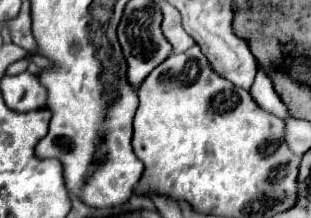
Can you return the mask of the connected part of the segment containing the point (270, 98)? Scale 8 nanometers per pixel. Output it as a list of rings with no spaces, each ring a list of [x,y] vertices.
[[[257,73],[255,83],[253,83],[253,87],[249,89],[249,93],[251,93],[253,101],[255,101],[261,109],[271,111],[271,113],[277,115],[277,117],[287,117],[287,109],[285,109],[285,105],[279,101],[277,93],[271,89],[271,81],[267,81],[267,75],[265,75],[265,73]]]

